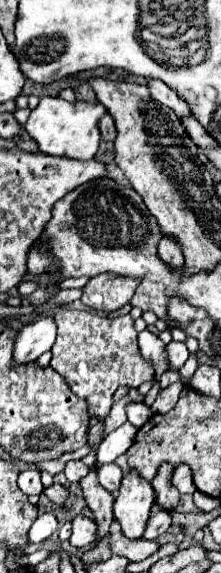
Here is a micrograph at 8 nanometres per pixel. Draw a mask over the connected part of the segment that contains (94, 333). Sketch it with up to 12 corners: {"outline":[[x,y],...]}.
{"outline":[[61,309],[51,367],[89,417],[155,377],[131,315]]}

